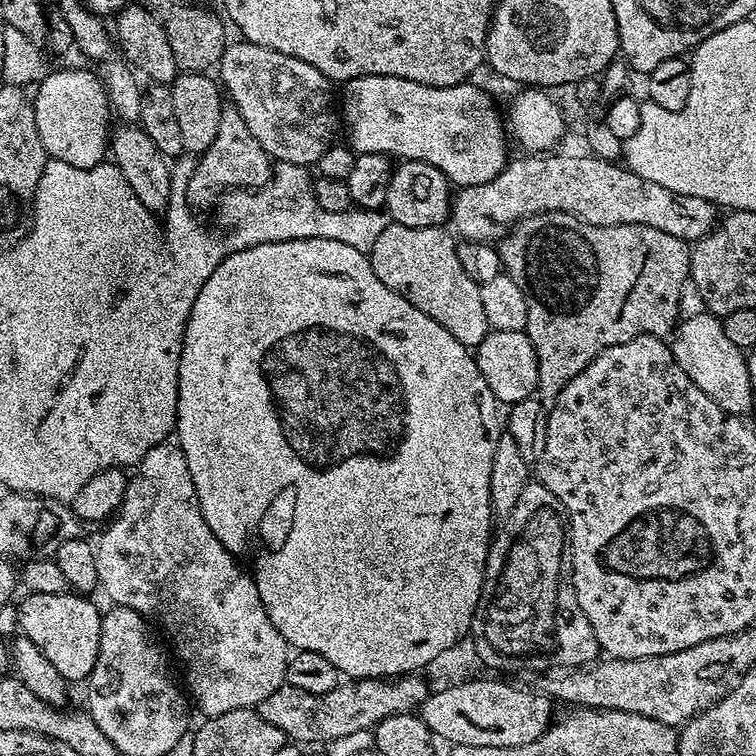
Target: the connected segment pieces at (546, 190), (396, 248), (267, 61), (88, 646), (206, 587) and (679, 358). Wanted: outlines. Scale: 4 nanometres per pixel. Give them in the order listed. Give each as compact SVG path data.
M524 154L521 160L509 159L490 182L460 188L452 201L451 227L465 240L496 242L522 218L539 212L568 212L594 226L654 226L662 234L695 242L710 234L718 223L717 205L706 198L666 190L666 186L658 186L650 178L638 178L623 163L602 160L595 154L552 155L556 154Z
M389 222L386 230L378 234L378 242L374 242L367 257L382 286L390 286L394 294L402 294L410 306L418 306L418 310L434 318L438 326L446 326L462 346L474 350L490 329L482 307L480 285L466 274L466 270L462 270L457 243L457 237L444 226L419 228Z
M243 38L237 41L237 44L229 43L224 49L218 65L218 80L227 99L238 110L238 114L242 114L246 126L250 126L250 134L258 138L262 150L266 150L273 161L301 166L319 165L322 154L326 154L328 147L337 139L338 108L332 105L333 81L314 70L314 66L298 58L290 58L290 54L278 54L278 50L252 44Z
M65 590L58 594L29 592L23 598L25 600L19 601L18 604L18 628L22 635L30 638L30 642L34 642L34 646L38 646L38 650L42 650L46 654L46 658L50 658L54 670L58 670L58 674L62 674L64 680L69 682L87 681L88 675L94 670L94 662L98 658L98 646L102 638L101 609L96 609L88 601L91 599L87 595L77 594L71 590Z
M165 442L154 446L142 457L131 473L119 512L116 513L114 519L105 528L108 529L101 534L100 544L98 540L95 545L98 578L100 579L99 587L102 592L104 588L105 594L112 599L111 603L113 605L121 604L126 606L145 618L157 616L160 619L161 626L172 635L172 644L176 647L177 658L184 663L184 676L188 679L189 689L187 688L187 691L190 693L191 703L195 707L197 704L204 711L203 715L205 717L226 714L226 710L256 708L263 700L270 698L270 694L274 694L274 690L278 690L285 684L284 675L288 669L290 645L282 638L282 634L278 634L274 622L270 622L270 618L266 614L266 606L262 606L262 598L258 598L258 586L256 581L252 579L249 569L247 567L244 569L240 565L243 563L233 556L231 552L228 552L226 546L222 546L222 542L218 542L214 530L210 530L210 526L206 526L206 518L202 518L202 506L198 502L194 478L190 478L190 466L186 466L184 451L180 447L175 443Z
M704 311L694 318L686 318L677 323L670 336L670 347L674 354L674 362L686 370L686 378L702 390L724 412L741 418L747 417L752 408L754 390L750 386L750 370L745 349L734 346L734 342L726 339L723 319Z

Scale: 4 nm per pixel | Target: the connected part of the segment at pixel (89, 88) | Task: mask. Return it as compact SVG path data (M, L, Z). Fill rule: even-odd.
M84 68L62 69L60 72L60 104L39 104L39 102L36 102L33 103L32 109L34 110L34 122L38 125L38 138L42 138L42 146L46 150L46 154L49 158L57 160L58 162L70 162L70 166L78 166L79 168L93 168L94 166L105 163L106 157L110 152L110 123L108 124L110 107L104 84L95 71L90 70L90 72L87 72Z

